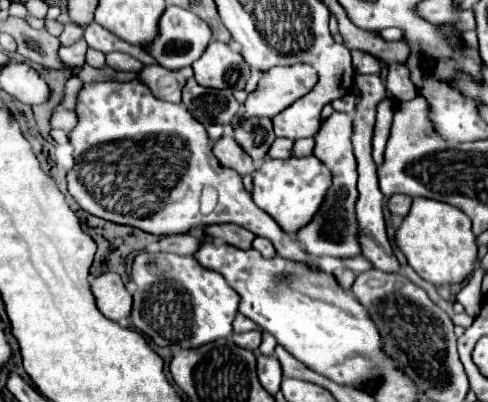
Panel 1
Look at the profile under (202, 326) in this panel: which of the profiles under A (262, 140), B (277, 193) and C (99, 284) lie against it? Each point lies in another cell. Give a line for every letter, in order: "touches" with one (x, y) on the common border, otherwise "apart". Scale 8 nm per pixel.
A: apart
B: apart
C: touches (132, 304)

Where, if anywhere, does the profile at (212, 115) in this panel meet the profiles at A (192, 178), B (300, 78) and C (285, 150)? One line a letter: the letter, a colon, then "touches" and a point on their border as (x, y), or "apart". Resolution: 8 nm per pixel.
A: touches (192, 114)
B: touches (236, 114)
C: apart

